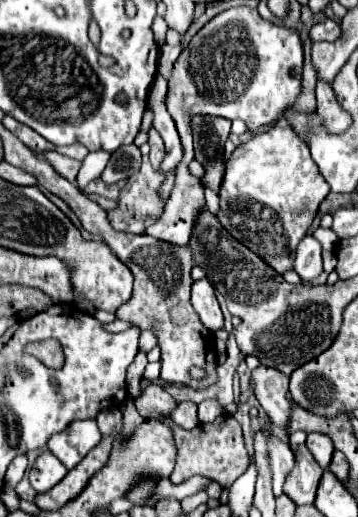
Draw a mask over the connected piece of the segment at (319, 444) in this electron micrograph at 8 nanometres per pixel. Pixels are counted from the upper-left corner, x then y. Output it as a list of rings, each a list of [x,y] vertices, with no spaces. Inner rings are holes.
[[[311,433],[307,435],[307,449],[311,451],[311,455],[315,457],[315,461],[323,467],[329,469],[331,457],[333,457],[333,443],[329,441],[329,437],[321,435],[321,433]]]

